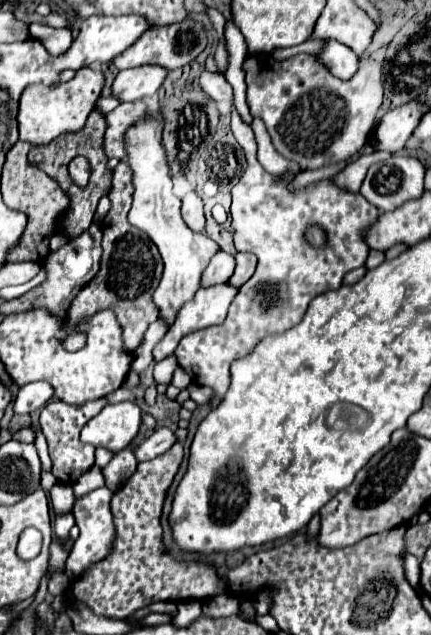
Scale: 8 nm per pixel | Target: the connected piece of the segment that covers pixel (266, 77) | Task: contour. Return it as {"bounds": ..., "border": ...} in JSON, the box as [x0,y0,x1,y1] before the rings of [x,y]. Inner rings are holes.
{"bounds":[242,47,386,169],"border":[[[386,47],[370,53],[368,57],[360,59],[360,69],[350,81],[340,81],[330,75],[330,71],[318,61],[314,55],[294,55],[284,61],[276,61],[266,53],[248,55],[242,63],[246,73],[246,101],[250,107],[252,117],[260,117],[272,137],[274,149],[290,161],[300,163],[302,169],[318,169],[328,163],[348,161],[354,157],[366,143],[368,133],[376,121],[376,111],[382,105],[384,95],[384,79],[382,79],[382,65],[386,61]]]}

